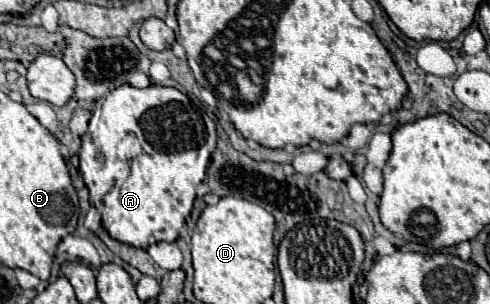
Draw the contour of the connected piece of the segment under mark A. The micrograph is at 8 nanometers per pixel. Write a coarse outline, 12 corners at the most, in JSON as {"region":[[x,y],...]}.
{"region":[[177,88],[111,90],[79,172],[109,236],[175,242],[215,122]]}

